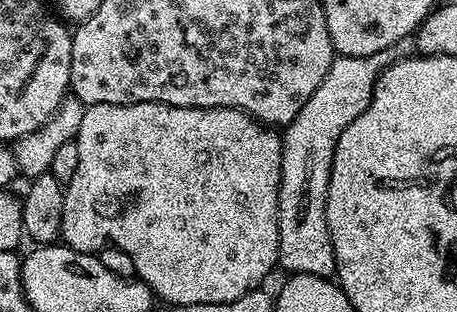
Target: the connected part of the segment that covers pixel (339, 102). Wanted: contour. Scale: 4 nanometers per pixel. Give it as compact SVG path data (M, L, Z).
M388 46L383 52L375 52L371 56L334 57L331 68L327 68L327 76L323 76L323 84L311 92L311 100L299 108L299 116L284 127L281 134L281 187L279 188L279 204L277 219L279 220L279 252L277 260L280 269L289 274L310 274L320 278L332 279L337 273L337 261L331 244L331 236L327 228L327 188L331 176L331 164L335 144L339 144L339 136L343 136L343 128L351 124L371 104L371 96L377 87L379 76L392 62L398 61L397 46Z

